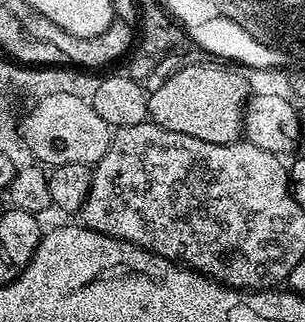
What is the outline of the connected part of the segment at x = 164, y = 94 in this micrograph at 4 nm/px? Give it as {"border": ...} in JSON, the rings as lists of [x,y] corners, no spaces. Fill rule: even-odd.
{"border":[[[225,63],[209,64],[213,65],[182,64],[163,87],[149,93],[149,116],[152,124],[167,131],[179,131],[179,135],[191,135],[191,139],[203,139],[203,143],[234,145],[243,137],[245,102],[251,88],[236,68]]]}

